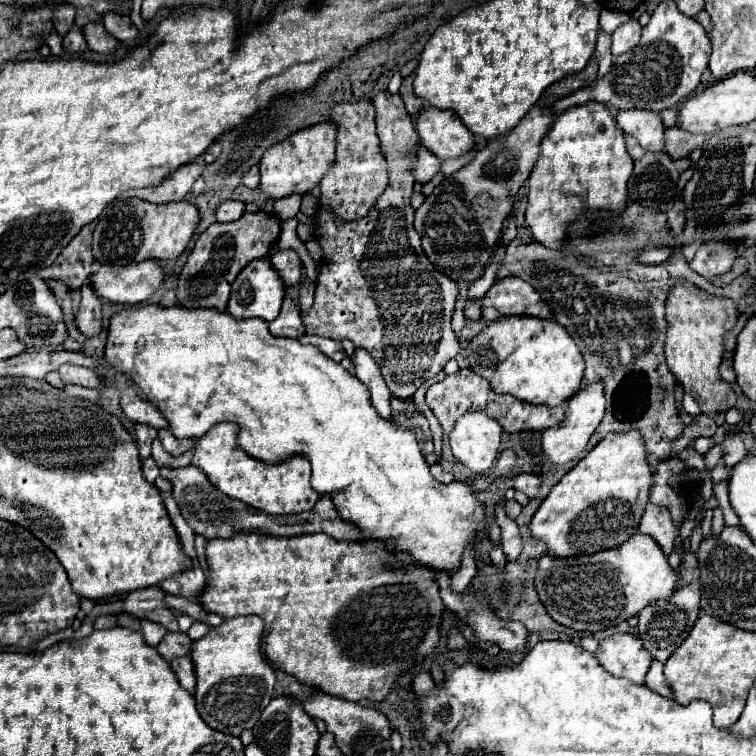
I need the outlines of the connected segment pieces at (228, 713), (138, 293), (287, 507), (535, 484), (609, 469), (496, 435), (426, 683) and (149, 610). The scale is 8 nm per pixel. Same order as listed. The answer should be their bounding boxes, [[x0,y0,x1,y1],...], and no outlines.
[[192,615,276,735],[90,259,164,305],[192,423,320,515],[512,473,540,497],[528,433,652,557],[450,413,502,473],[414,673,436,697],[122,587,178,631]]

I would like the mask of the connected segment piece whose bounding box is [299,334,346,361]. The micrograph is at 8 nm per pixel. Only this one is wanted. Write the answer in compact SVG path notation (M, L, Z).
M307 334L302 336L302 339L299 339L302 344L311 344L323 353L326 353L330 359L334 359L334 361L342 361L344 357L346 357L346 353L344 353L344 349L341 349L339 343L335 340L328 339L325 337L312 335L309 336Z

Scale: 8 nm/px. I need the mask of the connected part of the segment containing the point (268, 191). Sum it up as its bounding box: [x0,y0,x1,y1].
[260,121,336,199]

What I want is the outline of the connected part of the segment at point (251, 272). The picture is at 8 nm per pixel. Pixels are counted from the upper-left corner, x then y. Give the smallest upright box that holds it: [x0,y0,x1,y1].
[226,257,286,321]

